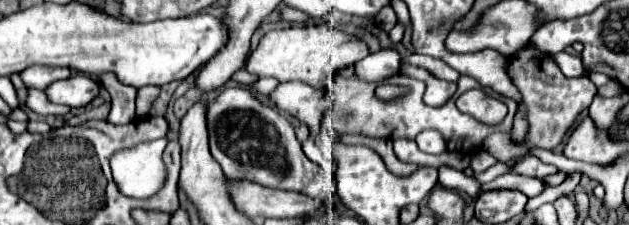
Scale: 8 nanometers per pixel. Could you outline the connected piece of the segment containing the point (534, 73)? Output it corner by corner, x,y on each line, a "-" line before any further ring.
527,43
527,47
523,47
519,53
515,53
515,57
511,57
509,75
513,83
519,87
529,111
527,147
535,145
543,149
555,149
563,141
569,127
575,123
577,115
591,105
597,93
597,87
591,83
589,77
563,77
555,61
551,61
551,57
547,57
545,53
537,51
531,43

